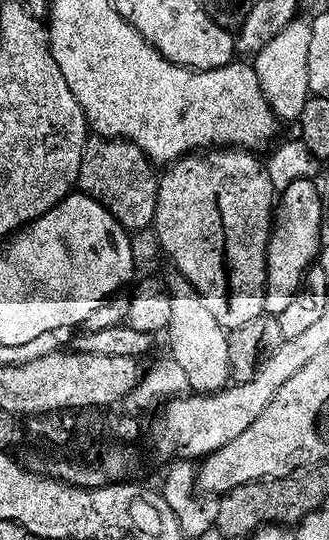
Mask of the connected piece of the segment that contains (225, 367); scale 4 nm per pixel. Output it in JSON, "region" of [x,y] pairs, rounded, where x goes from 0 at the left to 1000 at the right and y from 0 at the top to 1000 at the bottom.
{"region":[[[547,506],[508,517],[520,550],[520,594],[508,626],[520,661],[556,683],[574,707],[578,726],[602,731],[647,731],[678,724],[702,709],[702,661],[690,648],[696,613],[629,572],[629,557]]]}

